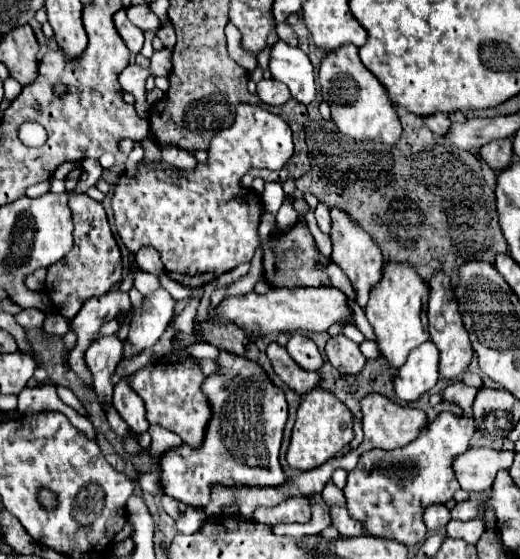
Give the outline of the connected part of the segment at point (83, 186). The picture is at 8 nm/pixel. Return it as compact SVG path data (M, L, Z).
M92 158L81 160L80 168L87 172L88 178L85 181L78 181L76 191L87 191L89 187L98 182L100 176L102 175L103 169L98 160Z

